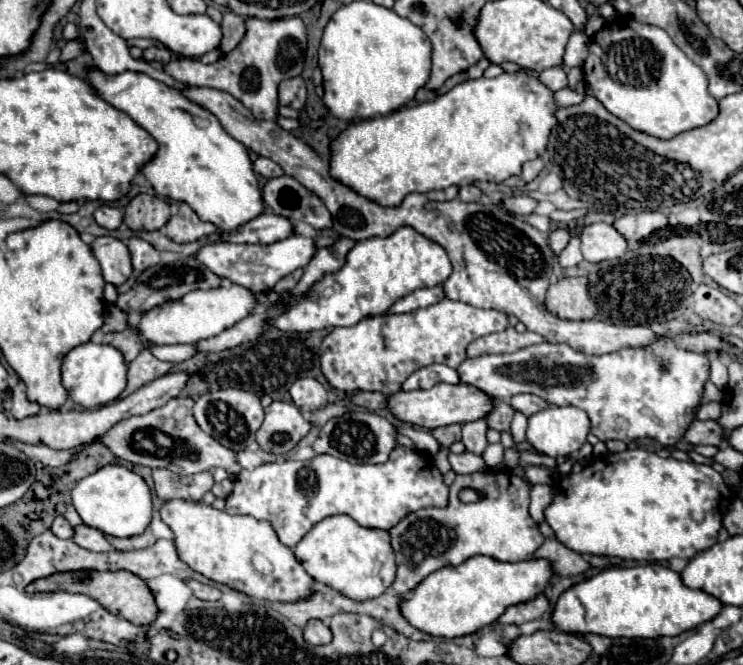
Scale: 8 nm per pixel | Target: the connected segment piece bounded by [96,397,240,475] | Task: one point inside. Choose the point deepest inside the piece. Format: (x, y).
(168, 437)

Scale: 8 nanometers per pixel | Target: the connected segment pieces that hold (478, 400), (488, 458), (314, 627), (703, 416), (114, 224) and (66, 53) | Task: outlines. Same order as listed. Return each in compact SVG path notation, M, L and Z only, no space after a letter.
M440 383L428 391L416 389L416 391L398 391L394 395L388 395L388 411L400 421L406 421L406 423L412 423L418 427L426 427L426 429L434 429L434 427L452 425L452 423L462 425L462 423L484 417L484 413L488 413L488 401L490 401L490 397L484 397L484 393L480 393L480 389L472 389L470 385Z
M492 443L492 445L488 445L488 447L484 449L484 453L482 453L482 457L484 457L484 461L486 461L488 467L496 467L496 465L500 465L502 455L504 455L504 447L502 447L502 443Z
M314 619L314 621L308 621L308 625L304 627L304 639L310 645L328 645L332 641L332 631L324 621Z
M704 403L696 417L700 421L708 421L708 419L716 421L716 419L720 419L720 415L722 415L722 405L720 403Z
M102 205L102 207L98 207L98 209L94 211L94 219L96 219L96 223L98 223L100 227L114 231L114 229L118 229L120 223L122 223L122 211L116 209L116 207L112 207L112 205Z
M70 41L70 43L66 43L64 49L62 49L62 53L60 53L60 63L68 63L70 59L78 57L82 51L84 51L82 41Z

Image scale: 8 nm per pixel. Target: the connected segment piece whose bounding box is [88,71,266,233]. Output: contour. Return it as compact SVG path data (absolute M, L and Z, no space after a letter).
M90 71L88 81L102 99L130 115L158 141L160 147L154 159L142 167L144 177L152 183L156 193L188 203L202 221L214 223L224 233L232 233L264 213L266 201L248 149L230 137L210 111L190 103L176 89L144 73L104 75Z

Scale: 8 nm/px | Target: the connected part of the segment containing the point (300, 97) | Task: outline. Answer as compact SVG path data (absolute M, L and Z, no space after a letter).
M302 77L284 79L278 89L280 105L290 105L294 109L302 109L306 105L306 83Z

